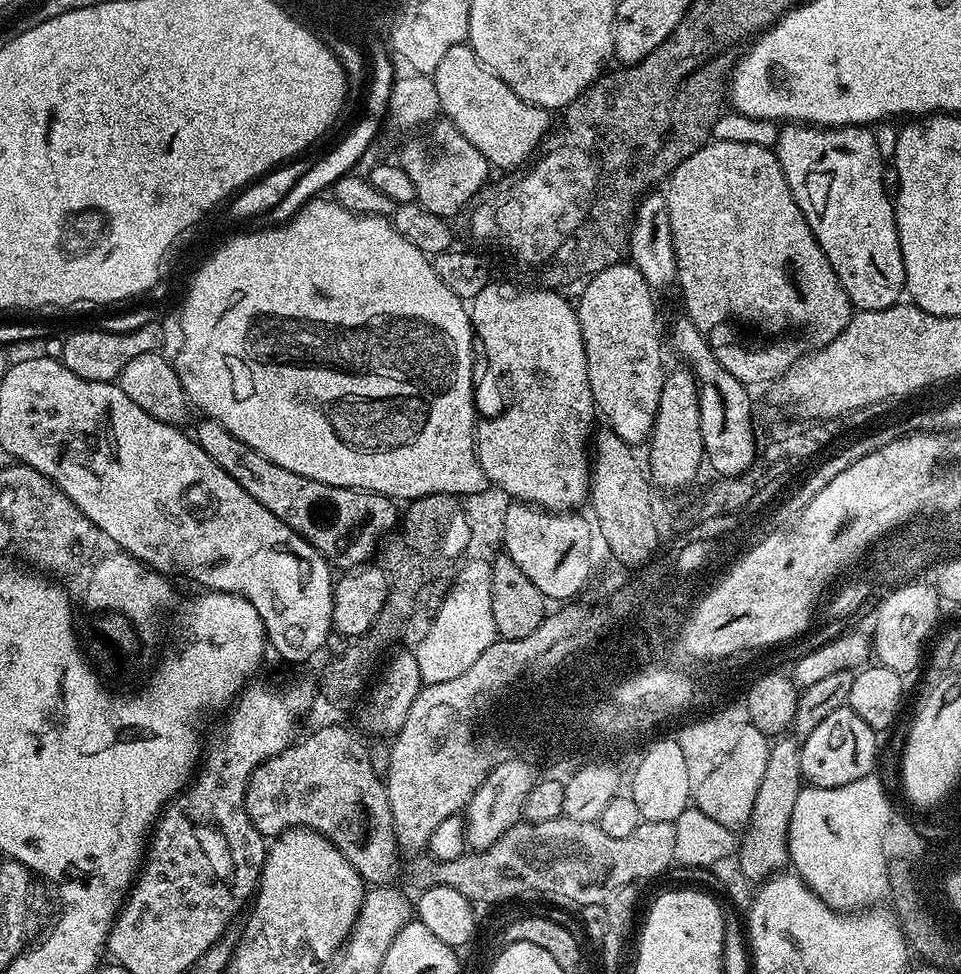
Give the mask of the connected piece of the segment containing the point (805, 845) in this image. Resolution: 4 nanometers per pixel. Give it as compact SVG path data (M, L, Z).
M873 774L858 778L858 782L846 782L846 786L818 788L801 787L790 816L788 826L788 859L795 875L822 902L841 914L852 914L852 904L864 904L864 896L880 896L884 892L884 856L880 856L880 832L884 832L884 820L888 820L888 806L892 802L884 784Z

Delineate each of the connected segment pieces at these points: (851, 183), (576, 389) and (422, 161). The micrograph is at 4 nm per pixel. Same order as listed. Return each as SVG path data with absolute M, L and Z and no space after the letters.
M788 122L779 129L774 147L794 202L801 208L822 254L826 254L830 266L834 266L834 274L838 274L853 309L861 312L882 310L901 303L906 292L896 210L889 189L888 192L884 189L884 160L880 157L880 144L872 132L875 131L864 126L822 128Z
M490 281L484 289L470 301L470 315L472 317L472 330L475 339L484 347L484 356L488 359L488 372L492 375L492 392L496 396L504 399L504 405L500 408L497 416L492 416L489 420L481 419L476 426L476 453L478 462L482 470L488 475L489 481L496 484L505 492L506 495L512 496L513 501L531 504L545 510L572 510L589 499L590 496L590 452L584 449L584 443L589 443L593 435L592 419L598 416L597 407L593 403L591 396L590 382L587 380L587 362L585 344L582 342L581 327L578 326L575 307L569 304L560 296L561 293L553 289L518 288L508 282Z
M437 119L424 131L416 134L421 136L416 136L401 146L398 164L410 176L416 200L421 207L436 216L451 218L455 212L462 211L464 207L467 209L473 203L472 195L483 186L484 179L490 173L490 165L483 154L447 119Z

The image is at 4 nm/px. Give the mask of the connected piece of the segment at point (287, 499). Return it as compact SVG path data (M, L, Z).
M200 418L194 439L242 490L246 490L246 494L250 494L250 498L254 498L254 502L262 502L274 518L286 522L290 530L306 538L333 569L351 570L369 563L397 527L397 505L387 496L330 486L326 482L314 482L314 478L302 478L302 474L294 474L294 470L282 470L282 466L274 466L270 458L262 458L258 450L250 450L246 442L238 442L238 438L218 422Z

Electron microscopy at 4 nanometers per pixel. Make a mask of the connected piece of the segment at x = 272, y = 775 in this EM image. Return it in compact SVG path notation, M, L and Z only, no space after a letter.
M328 722L325 728L320 728L317 732L310 733L305 740L303 740L303 738L297 739L289 748L282 750L278 754L274 754L266 762L262 762L258 765L248 776L248 785L246 786L246 794L244 795L244 809L250 818L250 822L254 822L254 826L258 831L265 834L285 832L288 828L313 828L316 832L321 832L321 834L353 864L364 881L372 886L384 886L391 881L388 879L395 874L396 867L400 864L400 856L402 857L402 849L396 842L396 831L394 830L392 815L390 814L388 790L381 773L379 776L379 774L376 773L375 766L372 765L373 753L365 744L365 739L360 734L354 732L351 727L345 726L345 728L343 728L344 726L345 725L340 722Z

